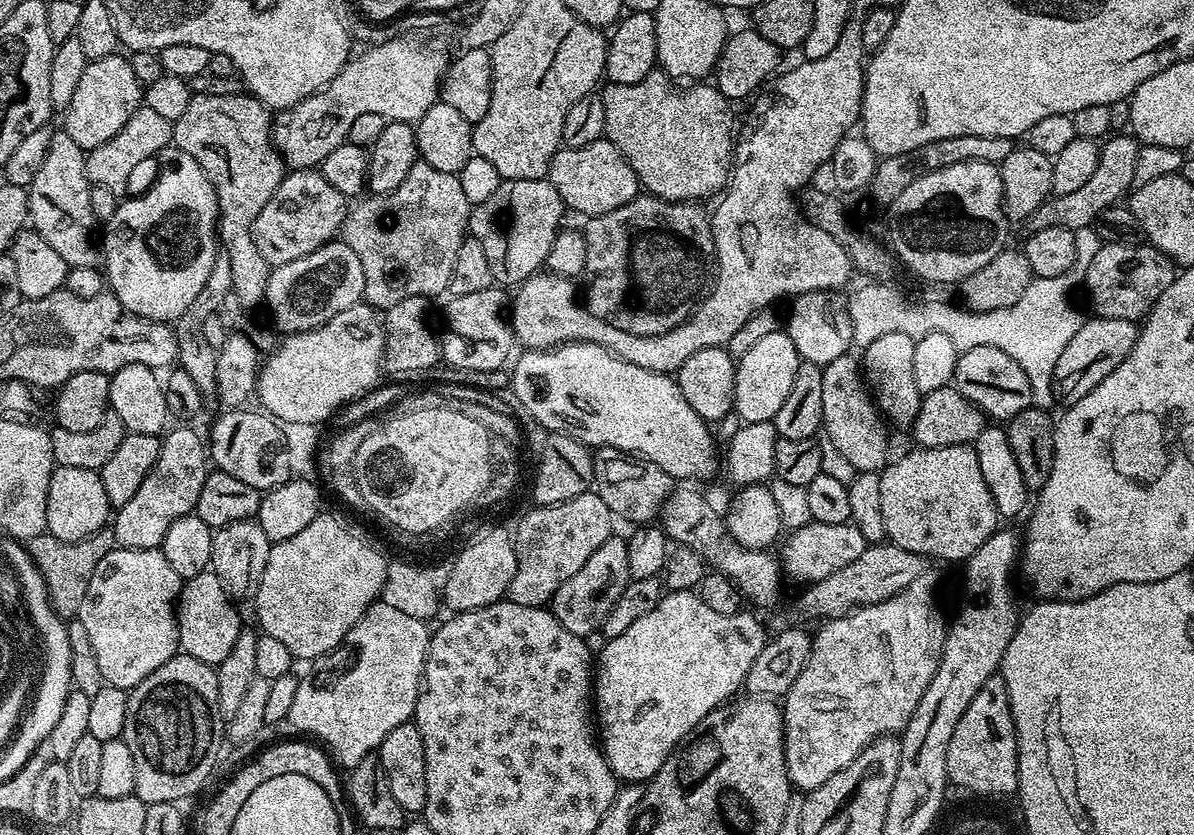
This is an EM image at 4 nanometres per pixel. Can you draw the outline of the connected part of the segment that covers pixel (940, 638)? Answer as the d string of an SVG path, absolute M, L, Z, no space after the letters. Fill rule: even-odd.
M925 570L918 578L914 578L914 582L910 582L910 586L906 586L906 590L902 590L894 598L890 598L886 602L871 604L865 608L857 608L850 615L837 620L829 620L821 627L824 629L820 633L815 633L810 658L806 662L802 674L798 674L794 686L790 686L788 693L782 697L786 770L789 779L792 780L793 789L804 794L812 792L818 786L822 786L822 782L826 782L826 778L830 778L838 774L838 770L850 766L850 762L854 762L854 758L858 758L861 750L870 742L877 740L879 736L903 733L905 726L914 714L914 710L918 710L918 702L922 702L922 694L926 694L926 686L930 686L930 678L934 678L934 674L938 670L938 662L942 662L942 650L946 642L948 626L946 612L944 616L943 610L940 609L940 600L936 597L936 576L932 570Z

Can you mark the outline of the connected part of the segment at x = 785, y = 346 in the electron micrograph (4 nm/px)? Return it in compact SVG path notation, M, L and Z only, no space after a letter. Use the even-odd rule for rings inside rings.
M787 331L766 334L746 354L738 357L736 365L736 385L734 386L734 412L741 416L745 425L773 420L778 414L782 402L790 394L790 386L794 386L794 374L798 374L801 358L798 350L794 350L794 342L790 342Z

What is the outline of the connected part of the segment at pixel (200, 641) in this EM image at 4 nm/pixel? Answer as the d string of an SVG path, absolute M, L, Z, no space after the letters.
M210 570L183 581L176 606L179 651L190 658L198 658L198 662L218 666L222 658L230 654L242 631L240 612L232 604L235 604L233 597Z

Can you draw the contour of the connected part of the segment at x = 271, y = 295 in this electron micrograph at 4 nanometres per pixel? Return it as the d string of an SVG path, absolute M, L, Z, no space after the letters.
M329 242L294 262L275 265L262 292L272 315L271 323L281 333L309 332L330 322L334 314L342 314L342 310L350 310L350 306L364 300L362 262L358 262L358 254L350 246Z

